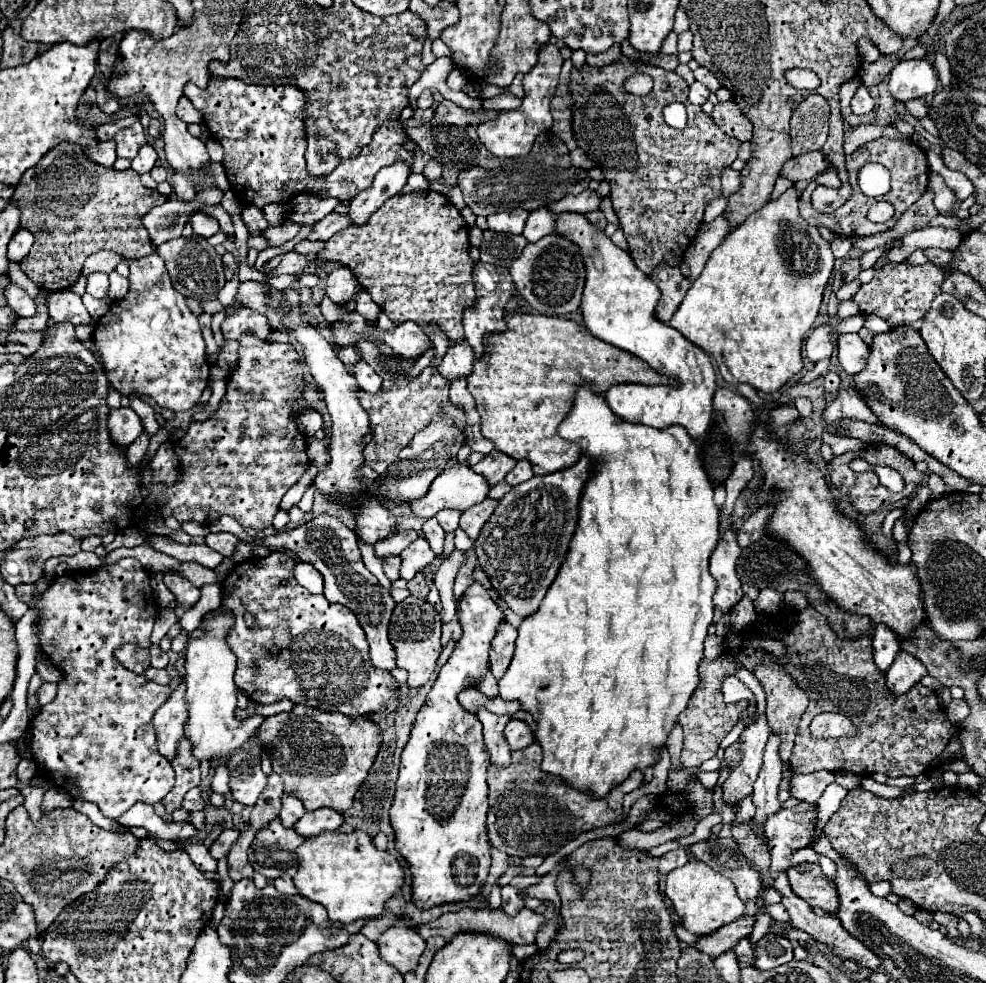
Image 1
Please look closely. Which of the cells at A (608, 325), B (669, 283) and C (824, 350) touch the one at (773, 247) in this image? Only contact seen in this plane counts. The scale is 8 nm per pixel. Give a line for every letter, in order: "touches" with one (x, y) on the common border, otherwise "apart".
A: touches (687, 339)
B: touches (681, 301)
C: touches (805, 340)

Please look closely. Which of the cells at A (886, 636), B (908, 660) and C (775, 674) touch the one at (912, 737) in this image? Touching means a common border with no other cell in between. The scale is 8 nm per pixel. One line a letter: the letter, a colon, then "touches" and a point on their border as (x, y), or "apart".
A: touches (872, 655)
B: touches (893, 693)
C: touches (803, 712)

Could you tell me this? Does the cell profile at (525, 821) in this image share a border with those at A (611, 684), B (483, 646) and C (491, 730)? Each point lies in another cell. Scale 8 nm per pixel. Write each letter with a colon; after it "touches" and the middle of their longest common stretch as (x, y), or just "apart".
A: touches (573, 786)
B: touches (488, 806)
C: touches (503, 766)

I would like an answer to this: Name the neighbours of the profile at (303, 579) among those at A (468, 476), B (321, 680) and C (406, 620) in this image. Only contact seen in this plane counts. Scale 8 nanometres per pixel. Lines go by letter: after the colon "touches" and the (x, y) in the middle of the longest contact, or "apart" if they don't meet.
A: apart
B: touches (302, 585)
C: apart

